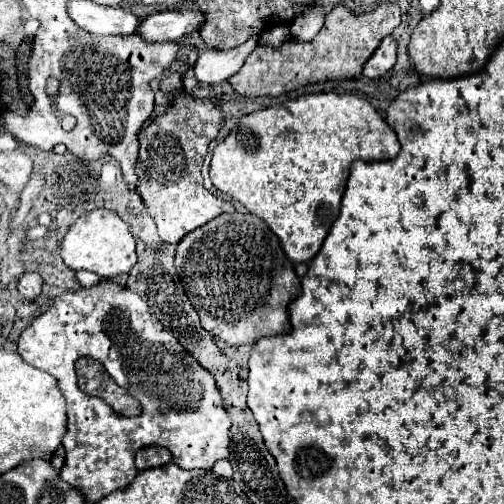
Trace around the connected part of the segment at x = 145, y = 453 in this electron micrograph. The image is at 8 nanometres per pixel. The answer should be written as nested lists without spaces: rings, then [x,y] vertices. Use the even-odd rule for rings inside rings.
[[[145,447],[137,451],[135,465],[137,469],[151,469],[151,467],[161,467],[171,461],[171,453],[165,447]]]

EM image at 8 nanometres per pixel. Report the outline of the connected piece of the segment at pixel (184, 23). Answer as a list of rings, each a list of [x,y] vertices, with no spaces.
[[[161,11],[151,13],[139,21],[139,29],[135,35],[139,35],[147,43],[167,43],[175,41],[181,35],[199,29],[203,21],[203,15],[197,11]]]

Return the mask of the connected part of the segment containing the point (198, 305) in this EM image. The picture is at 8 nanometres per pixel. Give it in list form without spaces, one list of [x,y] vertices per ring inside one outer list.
[[[225,213],[207,225],[185,235],[177,243],[175,269],[185,293],[199,313],[201,325],[219,341],[227,345],[255,345],[261,337],[287,333],[291,329],[289,307],[301,293],[301,281],[295,275],[293,263],[287,259],[277,235],[251,213]]]

